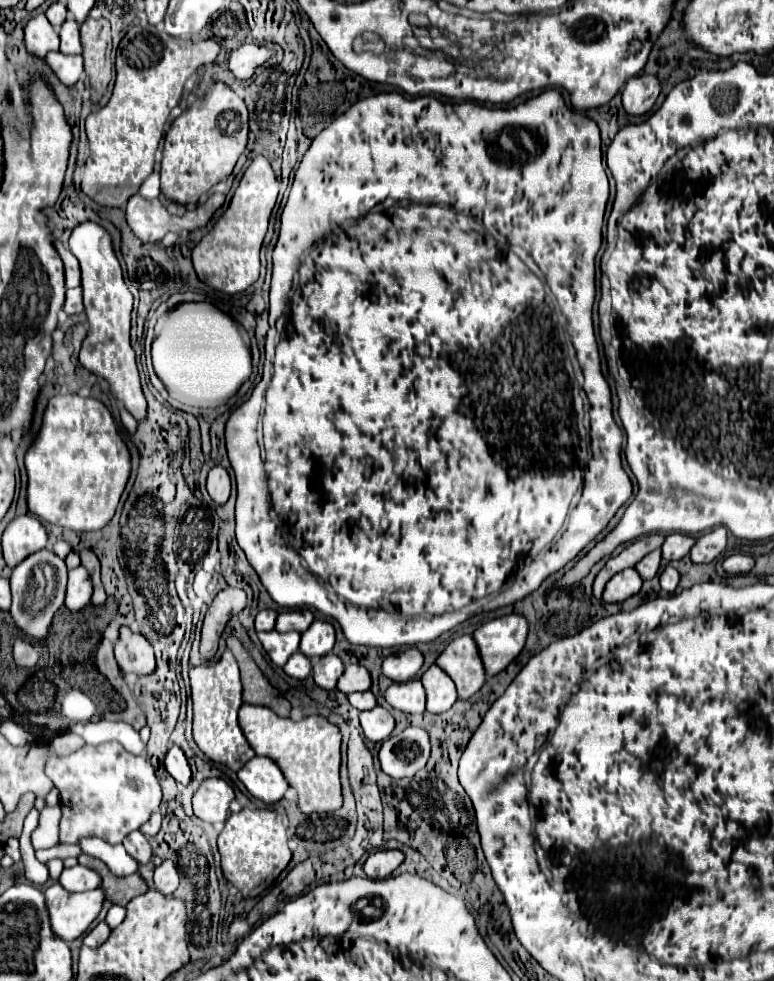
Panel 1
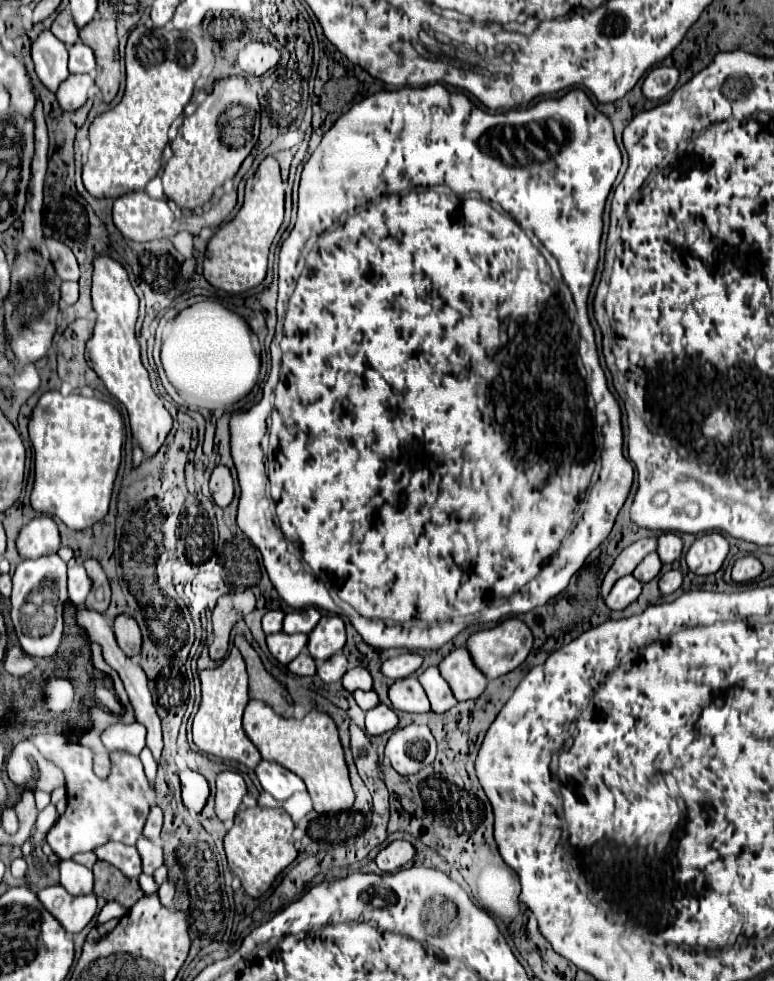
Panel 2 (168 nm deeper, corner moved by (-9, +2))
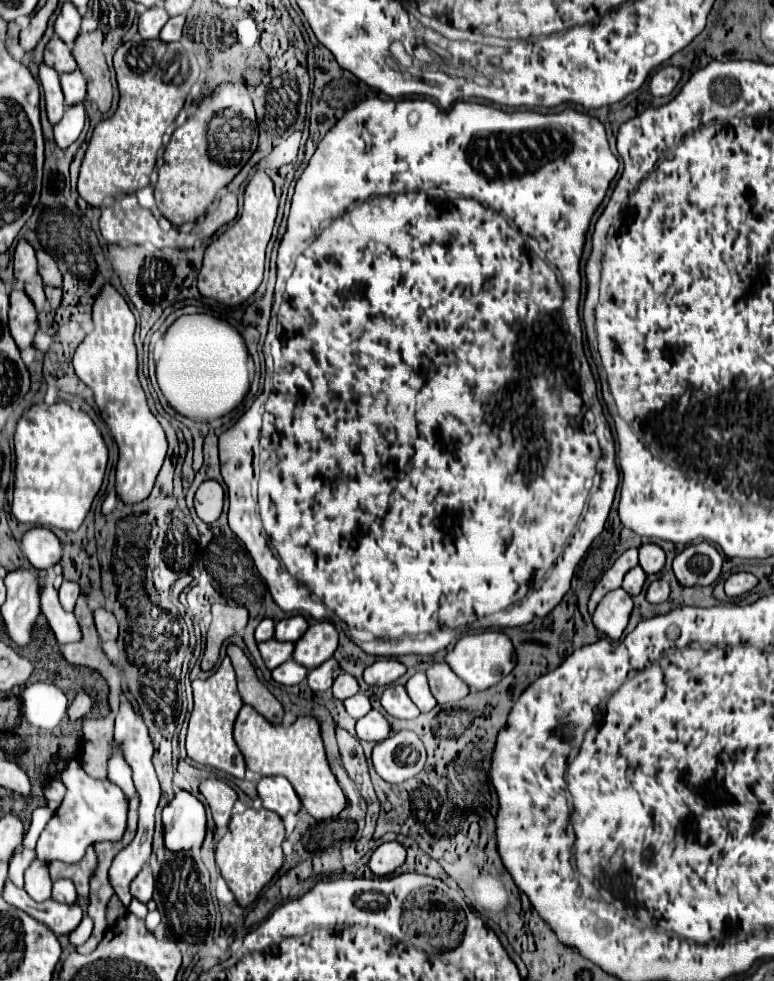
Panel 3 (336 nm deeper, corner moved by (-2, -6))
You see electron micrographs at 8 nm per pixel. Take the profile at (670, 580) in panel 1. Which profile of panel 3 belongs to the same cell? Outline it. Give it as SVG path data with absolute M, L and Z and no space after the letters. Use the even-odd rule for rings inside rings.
M654 580L650 586L648 586L648 592L646 592L646 600L650 604L660 604L660 602L666 602L668 600L668 594L670 594L670 584L666 580Z

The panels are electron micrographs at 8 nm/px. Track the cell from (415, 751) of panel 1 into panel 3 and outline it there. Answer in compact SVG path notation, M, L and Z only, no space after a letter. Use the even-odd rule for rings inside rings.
M410 730L390 734L372 750L372 764L380 778L390 784L400 784L414 778L426 762L426 750L420 738Z

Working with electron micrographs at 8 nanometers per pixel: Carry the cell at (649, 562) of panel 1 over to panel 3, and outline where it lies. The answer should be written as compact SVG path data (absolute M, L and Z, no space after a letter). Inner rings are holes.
M636 566L636 568L632 568L632 570L624 576L622 588L624 588L630 596L636 596L636 594L640 594L640 590L642 590L642 586L644 586L644 580L646 580L646 574L642 572L640 566Z

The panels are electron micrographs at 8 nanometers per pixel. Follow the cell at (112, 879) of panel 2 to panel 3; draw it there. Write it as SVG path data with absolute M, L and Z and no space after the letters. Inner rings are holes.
M112 896L112 900L108 902L108 924L114 924L124 914L126 914L126 910L122 908L122 904L118 904L118 898Z

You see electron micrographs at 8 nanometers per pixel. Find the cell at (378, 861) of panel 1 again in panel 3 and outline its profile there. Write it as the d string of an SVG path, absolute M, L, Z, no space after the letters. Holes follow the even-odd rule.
M386 842L376 848L376 852L370 858L370 870L376 876L392 874L396 868L400 868L406 860L406 848L398 842Z

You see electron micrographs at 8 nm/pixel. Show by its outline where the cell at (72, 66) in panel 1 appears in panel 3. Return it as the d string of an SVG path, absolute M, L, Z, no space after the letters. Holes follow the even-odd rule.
M78 104L74 108L66 108L64 118L54 126L54 140L58 144L58 148L66 150L70 144L74 144L84 128L84 120L86 120L86 112L84 108Z

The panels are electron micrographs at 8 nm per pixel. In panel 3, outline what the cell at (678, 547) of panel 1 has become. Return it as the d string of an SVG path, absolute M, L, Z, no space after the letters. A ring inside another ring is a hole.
M642 544L638 548L638 560L640 560L640 566L646 574L658 574L662 568L664 568L664 562L666 562L666 554L660 546L656 544Z

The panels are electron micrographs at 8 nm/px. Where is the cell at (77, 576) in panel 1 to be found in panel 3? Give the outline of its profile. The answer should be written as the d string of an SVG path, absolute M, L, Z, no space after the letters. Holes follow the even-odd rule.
M64 582L60 586L60 604L66 612L72 612L74 610L74 604L76 604L76 598L80 594L80 586L76 582Z

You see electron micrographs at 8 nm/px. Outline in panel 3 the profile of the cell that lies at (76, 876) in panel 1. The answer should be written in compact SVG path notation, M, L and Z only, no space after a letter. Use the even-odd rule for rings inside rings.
M62 878L62 880L56 880L56 882L52 884L52 900L62 902L62 904L72 904L72 902L76 902L76 896L78 896L78 894L74 892L72 880Z

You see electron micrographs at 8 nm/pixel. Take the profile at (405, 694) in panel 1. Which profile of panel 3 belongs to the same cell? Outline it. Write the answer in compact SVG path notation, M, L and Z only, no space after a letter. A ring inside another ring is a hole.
M388 686L380 698L382 708L394 716L394 718L416 718L420 710L414 706L414 702L408 698L404 686Z

